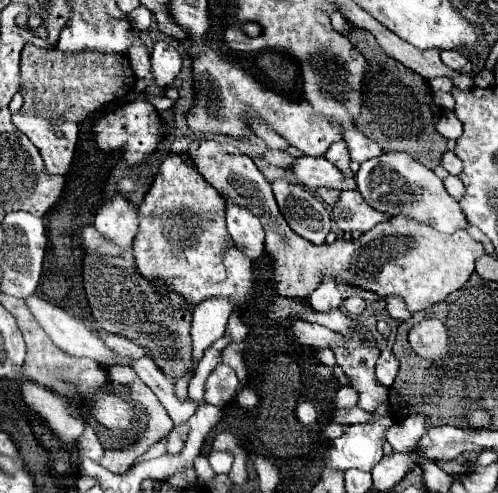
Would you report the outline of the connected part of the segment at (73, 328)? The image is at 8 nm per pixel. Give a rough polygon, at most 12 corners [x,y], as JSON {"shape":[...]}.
{"shape":[[34,294],[26,304],[60,350],[108,366],[104,340]]}

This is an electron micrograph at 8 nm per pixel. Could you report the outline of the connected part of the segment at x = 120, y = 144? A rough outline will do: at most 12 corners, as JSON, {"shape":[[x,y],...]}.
{"shape":[[142,100],[94,124],[102,152],[120,150],[140,166],[168,134],[156,108]]}

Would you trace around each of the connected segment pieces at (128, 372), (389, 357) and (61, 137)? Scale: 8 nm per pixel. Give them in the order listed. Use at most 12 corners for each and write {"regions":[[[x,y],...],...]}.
{"regions":[[[112,366],[110,380],[126,384],[136,378],[136,372],[126,366]],[[382,350],[376,362],[376,380],[390,388],[398,374],[398,358]],[[28,116],[12,122],[50,174],[70,174],[78,124]]]}

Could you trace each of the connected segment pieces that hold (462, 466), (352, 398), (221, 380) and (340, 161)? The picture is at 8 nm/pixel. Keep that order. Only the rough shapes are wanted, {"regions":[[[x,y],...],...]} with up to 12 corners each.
{"regions":[[[480,452],[460,454],[452,462],[436,462],[446,474],[466,476]],[[352,386],[336,392],[336,408],[356,406],[358,392]],[[222,364],[208,376],[204,398],[222,408],[238,386],[236,372]],[[344,140],[332,144],[324,158],[342,174],[354,176],[350,170],[350,154]]]}

